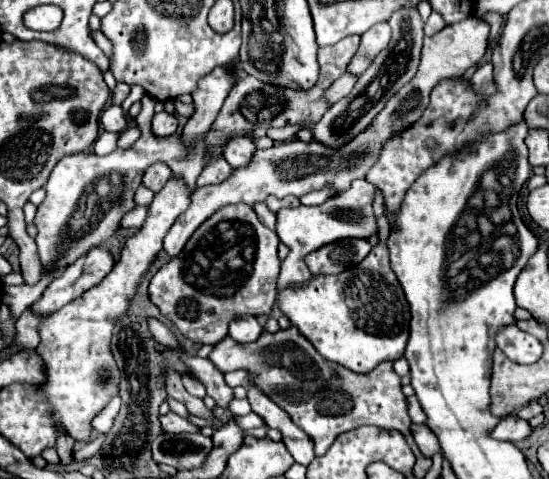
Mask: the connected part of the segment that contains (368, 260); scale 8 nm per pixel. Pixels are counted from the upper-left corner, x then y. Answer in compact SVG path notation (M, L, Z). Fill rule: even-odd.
M385 204L384 213L378 218L378 225L380 225L378 245L374 245L372 251L364 257L364 261L358 263L354 269L346 269L346 273L338 273L338 275L314 275L310 281L302 285L286 285L286 289L278 291L280 311L316 347L316 351L324 359L340 363L356 373L368 373L380 361L394 361L402 357L408 341L410 309L408 309L408 301L404 299L404 291L394 271L390 269L390 261L388 261L386 237L390 235L390 227L386 218Z

